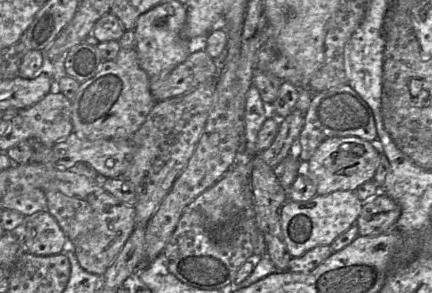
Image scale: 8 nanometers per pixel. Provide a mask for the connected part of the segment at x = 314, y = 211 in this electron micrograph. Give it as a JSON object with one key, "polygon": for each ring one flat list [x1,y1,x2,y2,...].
{"polygon":[[334,191,327,195,317,194,305,202,288,199,280,208,280,223,290,256,301,257,316,246,330,246,357,223,363,204,364,202,351,191]]}

